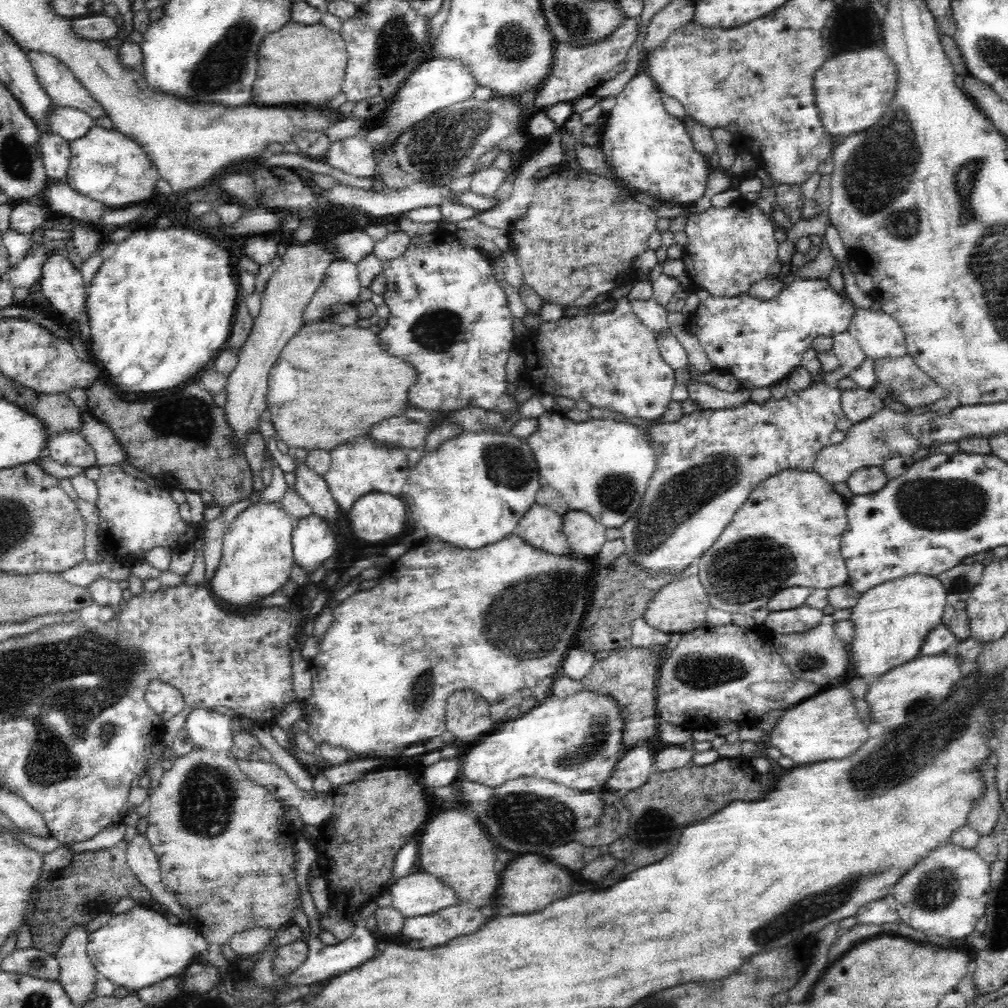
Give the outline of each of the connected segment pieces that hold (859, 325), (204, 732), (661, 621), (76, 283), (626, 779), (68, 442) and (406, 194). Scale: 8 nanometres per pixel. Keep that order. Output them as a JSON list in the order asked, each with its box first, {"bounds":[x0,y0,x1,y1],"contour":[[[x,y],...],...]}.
[{"bounds":[847,308,907,360],"contour":[[[856,308],[847,331],[872,360],[881,357],[898,357],[907,354],[906,335],[900,324],[888,316],[882,309]]]},{"bounds":[184,705,235,754],"contour":[[[194,705],[184,728],[195,748],[228,754],[235,736],[230,722],[228,715]]]},{"bounds":[643,575,711,634],"contour":[[[691,575],[676,580],[662,586],[658,592],[649,600],[648,606],[643,612],[648,624],[654,628],[658,628],[662,632],[670,634],[686,633],[696,630],[696,628],[704,628],[706,620],[706,608],[711,606],[711,601],[707,600],[708,595],[704,590],[704,585],[700,584],[699,575]]]},{"bounds":[39,252,89,326],"contour":[[[58,252],[58,254],[46,257],[39,280],[42,295],[51,302],[55,311],[60,312],[68,321],[77,322],[79,326],[82,326],[80,322],[89,321],[86,284],[84,283],[81,270],[70,262],[67,253]]]},{"bounds":[604,746,656,793],"contour":[[[638,746],[624,752],[610,779],[605,782],[604,789],[613,793],[616,790],[630,791],[640,788],[640,785],[656,772],[654,762],[654,754],[645,746]]]},{"bounds":[45,430,96,468],"contour":[[[64,430],[56,436],[49,436],[45,452],[52,460],[60,464],[92,468],[96,464],[96,451],[78,432]]]},{"bounds":[322,180,458,217],"contour":[[[419,180],[411,181],[410,184],[402,186],[402,188],[386,188],[381,191],[363,190],[358,187],[344,186],[342,181],[339,181],[338,186],[330,188],[330,190],[322,190],[324,198],[333,205],[342,204],[342,206],[356,206],[356,210],[362,213],[368,213],[376,217],[393,217],[401,215],[409,210],[425,206],[438,206],[442,203],[448,203],[453,199],[453,196],[458,193],[452,190],[450,186],[438,184],[432,186],[427,182]]]}]

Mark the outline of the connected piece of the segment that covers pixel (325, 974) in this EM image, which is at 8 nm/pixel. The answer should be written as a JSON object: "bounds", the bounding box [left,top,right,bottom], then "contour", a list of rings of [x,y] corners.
{"bounds":[286,915,379,985],"contour":[[[361,915],[354,916],[355,930],[352,931],[350,938],[344,942],[337,942],[335,945],[326,945],[318,938],[319,932],[314,928],[311,930],[310,938],[307,944],[309,945],[307,959],[286,976],[286,983],[288,985],[314,984],[314,982],[322,982],[322,980],[331,979],[345,972],[351,971],[353,968],[359,967],[363,962],[370,960],[379,952],[376,949],[376,938],[371,930],[366,928],[365,921]]]}

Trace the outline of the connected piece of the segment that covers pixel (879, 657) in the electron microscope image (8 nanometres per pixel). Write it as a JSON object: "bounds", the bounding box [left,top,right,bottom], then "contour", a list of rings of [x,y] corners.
{"bounds":[851,574,947,676],"contour":[[[922,574],[894,579],[860,594],[851,608],[852,664],[860,676],[882,676],[920,656],[929,632],[941,622],[947,592],[938,577]]]}

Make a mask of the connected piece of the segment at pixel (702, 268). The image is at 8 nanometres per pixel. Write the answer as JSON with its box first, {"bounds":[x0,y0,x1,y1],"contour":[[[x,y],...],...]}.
{"bounds":[682,203,778,297],"contour":[[[757,203],[748,204],[744,208],[732,206],[714,208],[694,213],[687,218],[685,233],[686,244],[683,245],[685,254],[682,256],[685,273],[691,279],[692,287],[706,289],[710,296],[732,297],[748,293],[752,284],[771,276],[771,267],[778,261],[778,240],[774,232],[778,229],[769,212],[760,209]]]}

